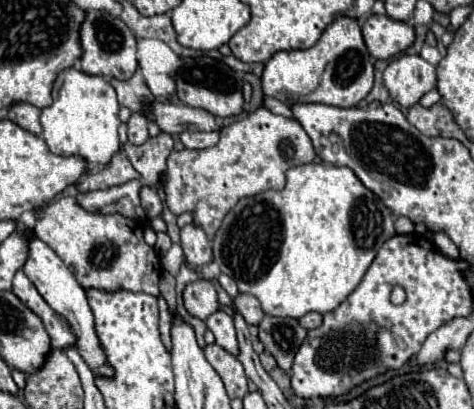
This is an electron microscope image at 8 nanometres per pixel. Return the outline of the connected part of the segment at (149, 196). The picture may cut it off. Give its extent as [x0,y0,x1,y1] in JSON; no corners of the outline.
[139,185,163,219]

